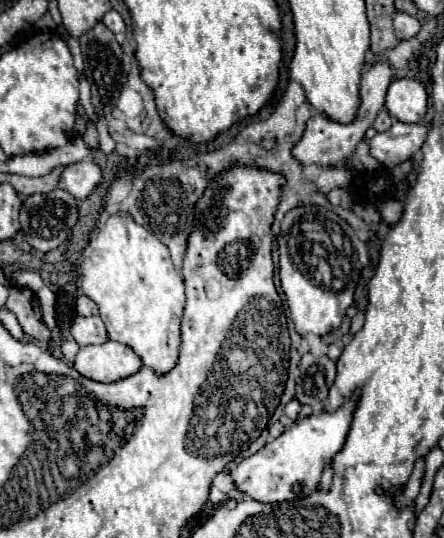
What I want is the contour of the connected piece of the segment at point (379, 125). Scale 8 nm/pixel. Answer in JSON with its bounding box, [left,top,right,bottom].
[373,109,393,133]

